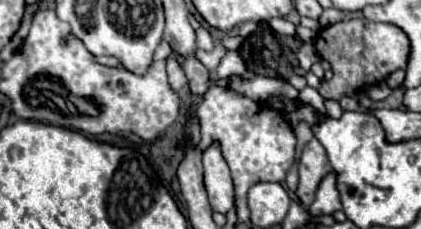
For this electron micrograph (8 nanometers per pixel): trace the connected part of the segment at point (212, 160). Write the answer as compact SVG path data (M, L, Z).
M217 143L209 145L203 151L203 169L205 169L205 189L213 211L227 213L235 203L235 189L227 161L221 157L221 147Z

